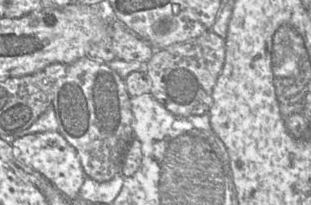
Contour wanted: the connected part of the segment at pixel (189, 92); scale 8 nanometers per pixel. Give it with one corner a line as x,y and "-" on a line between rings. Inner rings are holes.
212,31
184,43
155,50
146,63
146,73
151,81
150,95
174,115
187,117
208,113
213,103
214,87
224,66
225,55
225,39

